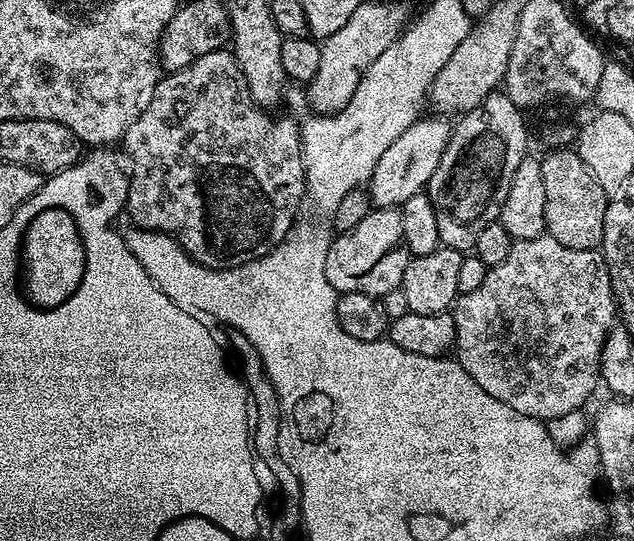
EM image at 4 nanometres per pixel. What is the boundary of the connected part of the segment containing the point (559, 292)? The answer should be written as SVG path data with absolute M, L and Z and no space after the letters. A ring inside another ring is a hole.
M546 235L537 239L525 239L524 241L512 241L509 255L504 262L490 266L481 282L481 287L462 294L453 306L455 318L455 347L454 356L457 358L460 367L475 380L477 387L489 391L493 399L501 399L513 411L521 411L521 415L529 415L541 422L549 422L557 419L557 415L569 415L569 411L577 411L586 406L586 401L595 393L595 388L600 388L601 355L607 342L607 336L617 325L617 306L615 293L611 290L611 280L607 264L599 249L586 249L585 251L573 251L573 247L565 247L557 243L557 239Z

